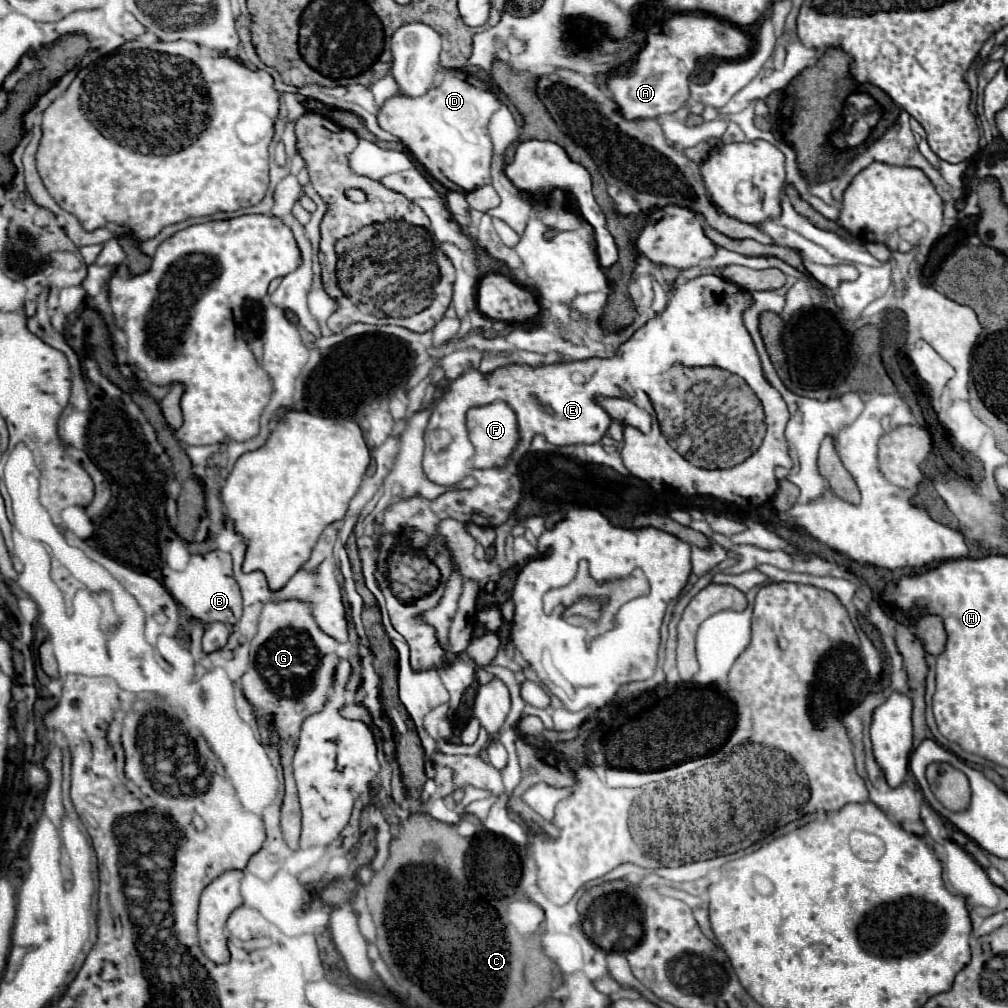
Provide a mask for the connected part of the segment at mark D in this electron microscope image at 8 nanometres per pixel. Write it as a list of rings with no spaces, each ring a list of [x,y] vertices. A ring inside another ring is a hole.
[[[446,70],[446,78],[442,80],[442,84],[430,88],[424,96],[402,98],[402,94],[394,94],[392,98],[388,98],[378,114],[378,122],[386,132],[398,136],[402,144],[416,156],[416,160],[424,164],[424,168],[440,184],[448,184],[448,190],[466,194],[484,184],[490,184],[492,142],[488,136],[488,120],[500,108],[500,104],[500,98],[480,78],[474,78],[464,70]]]

